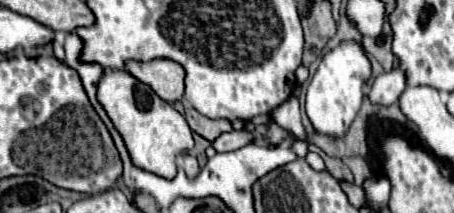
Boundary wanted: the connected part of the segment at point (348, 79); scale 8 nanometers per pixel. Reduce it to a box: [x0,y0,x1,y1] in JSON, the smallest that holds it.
[306,41,370,139]

